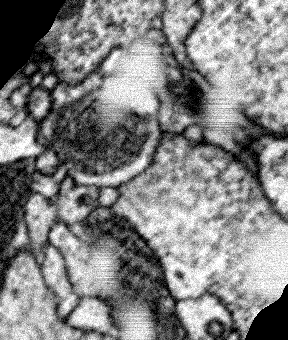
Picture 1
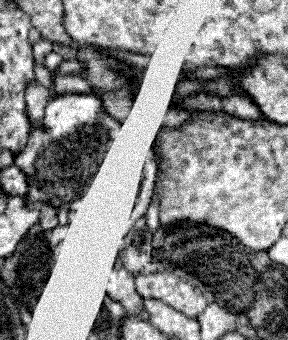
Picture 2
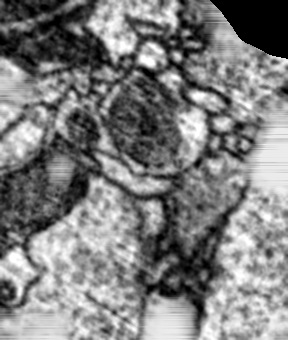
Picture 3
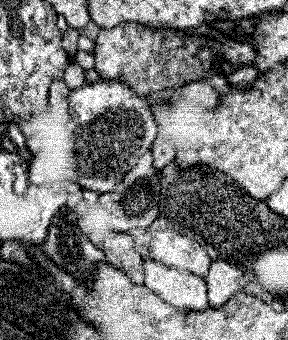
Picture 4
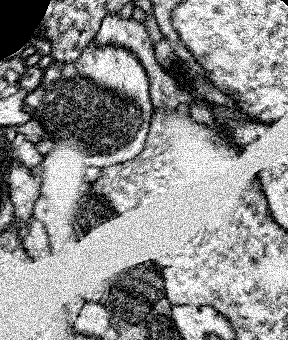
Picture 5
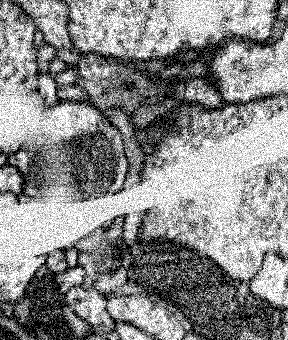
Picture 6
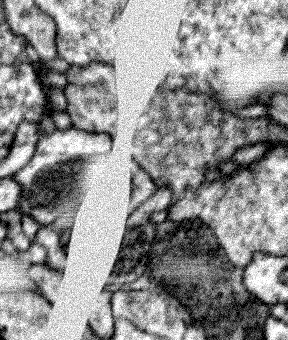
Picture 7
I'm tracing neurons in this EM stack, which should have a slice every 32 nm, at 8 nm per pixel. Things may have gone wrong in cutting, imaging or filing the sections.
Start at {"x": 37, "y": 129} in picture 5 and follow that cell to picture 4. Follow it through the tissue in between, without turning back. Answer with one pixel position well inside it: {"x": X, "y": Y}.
{"x": 76, "y": 203}

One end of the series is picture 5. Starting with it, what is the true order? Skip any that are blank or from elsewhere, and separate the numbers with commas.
5, 1, 2, 6, 3, 4, 7

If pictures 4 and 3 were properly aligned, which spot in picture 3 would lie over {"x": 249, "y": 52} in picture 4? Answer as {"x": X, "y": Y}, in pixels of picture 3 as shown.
{"x": 166, "y": 291}

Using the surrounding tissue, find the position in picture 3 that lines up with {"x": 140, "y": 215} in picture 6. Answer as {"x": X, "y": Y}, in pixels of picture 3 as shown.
{"x": 106, "y": 168}

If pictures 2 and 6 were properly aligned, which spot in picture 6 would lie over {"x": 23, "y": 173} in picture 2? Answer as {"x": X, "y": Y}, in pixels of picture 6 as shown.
{"x": 14, "y": 171}

